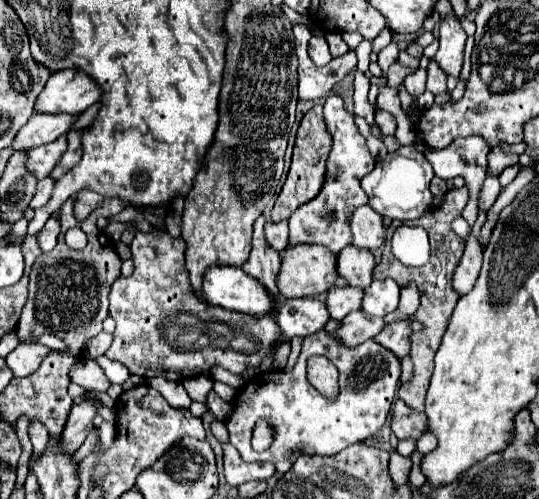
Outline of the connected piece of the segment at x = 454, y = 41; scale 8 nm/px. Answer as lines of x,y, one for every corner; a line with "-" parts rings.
446,16
440,24
438,32
440,48
434,56
438,66
446,72
446,76
460,76
462,70
462,58
464,58
464,44
466,44
466,32
460,26
460,20
456,16

